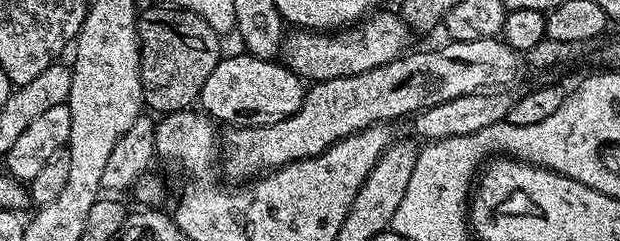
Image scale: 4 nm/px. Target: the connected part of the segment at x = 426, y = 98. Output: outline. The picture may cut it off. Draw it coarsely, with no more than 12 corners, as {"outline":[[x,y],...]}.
{"outline":[[450,40],[310,84],[279,123],[230,128],[228,178],[256,179],[368,125],[509,87],[522,54]]}

